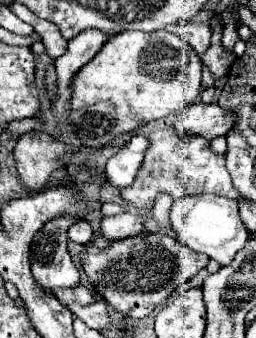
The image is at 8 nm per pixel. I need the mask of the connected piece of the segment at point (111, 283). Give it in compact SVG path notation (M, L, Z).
M96 233L96 237L82 247L80 263L100 299L132 319L142 319L150 315L156 305L166 301L176 287L204 269L208 257L194 253L164 233L142 233L118 241L104 239L104 235Z

